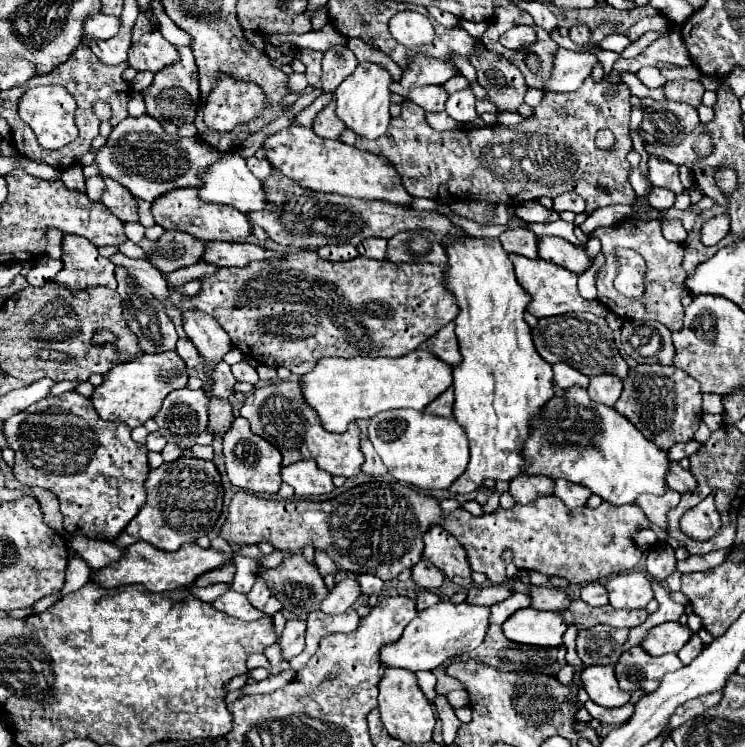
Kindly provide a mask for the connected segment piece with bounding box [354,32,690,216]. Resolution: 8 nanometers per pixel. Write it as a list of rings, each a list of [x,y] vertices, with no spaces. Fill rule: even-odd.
[[[678,32],[664,36],[662,40],[652,42],[640,56],[632,60],[618,58],[612,66],[610,76],[606,76],[602,82],[594,82],[592,78],[586,78],[584,83],[576,92],[570,94],[544,94],[542,102],[534,108],[534,124],[532,120],[524,120],[520,124],[520,132],[502,124],[494,126],[484,126],[476,130],[448,130],[448,132],[438,132],[426,122],[426,112],[418,108],[414,102],[404,100],[402,102],[402,112],[398,118],[390,120],[390,126],[386,134],[378,140],[362,140],[356,138],[356,148],[374,152],[378,156],[388,158],[394,168],[402,176],[404,188],[416,196],[416,198],[436,198],[438,196],[438,186],[448,184],[448,192],[456,196],[458,200],[488,200],[494,204],[510,204],[516,206],[526,200],[538,200],[542,196],[554,198],[562,192],[576,192],[586,200],[586,214],[590,216],[596,208],[600,206],[610,206],[610,204],[628,204],[632,206],[636,200],[636,194],[628,182],[630,174],[630,164],[626,160],[626,154],[632,148],[630,140],[630,97],[631,92],[628,86],[622,82],[622,72],[638,72],[646,64],[656,64],[656,62],[668,62],[670,66],[688,66],[690,56],[686,52],[686,46],[682,44],[682,38]],[[524,128],[530,128],[534,132],[522,132]],[[600,128],[610,128],[614,130],[616,136],[616,148],[606,154],[596,148],[594,138]]]

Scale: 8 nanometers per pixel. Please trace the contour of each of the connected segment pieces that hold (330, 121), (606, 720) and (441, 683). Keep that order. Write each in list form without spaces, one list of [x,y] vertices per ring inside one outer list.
[[[334,100],[328,102],[328,104],[316,114],[314,124],[312,124],[312,130],[314,130],[318,136],[330,138],[330,140],[336,140],[344,128],[346,128],[346,126],[338,120],[338,116],[334,116]]]
[[[586,702],[584,704],[590,712],[592,718],[600,720],[602,724],[610,724],[610,726],[620,726],[620,724],[626,724],[630,720],[630,716],[634,714],[634,704],[626,704],[622,708],[602,708],[594,702]]]
[[[434,668],[432,674],[436,676],[436,692],[438,694],[448,694],[450,690],[458,690],[462,688],[462,684],[458,684],[456,680],[450,680],[444,672],[444,668]]]

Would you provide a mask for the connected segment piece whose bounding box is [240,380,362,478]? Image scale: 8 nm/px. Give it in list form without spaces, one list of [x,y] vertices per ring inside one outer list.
[[[282,380],[272,382],[264,388],[254,390],[240,408],[240,416],[244,416],[250,422],[250,428],[254,434],[262,436],[270,444],[274,444],[282,454],[282,466],[294,464],[298,460],[316,460],[318,468],[330,472],[332,476],[356,476],[362,466],[362,452],[358,448],[360,444],[360,430],[356,424],[350,424],[344,434],[332,434],[326,432],[320,426],[318,414],[302,400],[298,382],[294,380]]]

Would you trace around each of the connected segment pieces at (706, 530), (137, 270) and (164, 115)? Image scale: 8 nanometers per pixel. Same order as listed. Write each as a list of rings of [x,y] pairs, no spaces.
[[[710,496],[704,498],[698,506],[688,510],[680,518],[680,530],[686,536],[690,536],[692,540],[698,540],[698,542],[712,540],[718,534],[720,526],[722,526],[720,514],[716,510],[714,500],[710,500]]]
[[[114,254],[108,258],[114,266],[122,266],[126,268],[126,272],[136,280],[138,286],[146,288],[150,294],[154,294],[160,302],[166,302],[166,298],[170,296],[170,288],[164,280],[164,276],[156,270],[156,268],[150,268],[150,264],[146,264],[146,260],[134,260],[134,258],[128,258],[124,254]]]
[[[176,46],[180,60],[162,68],[160,72],[154,74],[154,82],[150,84],[150,92],[144,90],[144,102],[146,102],[146,112],[156,118],[156,120],[168,120],[174,124],[186,124],[192,122],[200,104],[200,90],[198,90],[198,70],[194,64],[194,56],[188,46]]]

